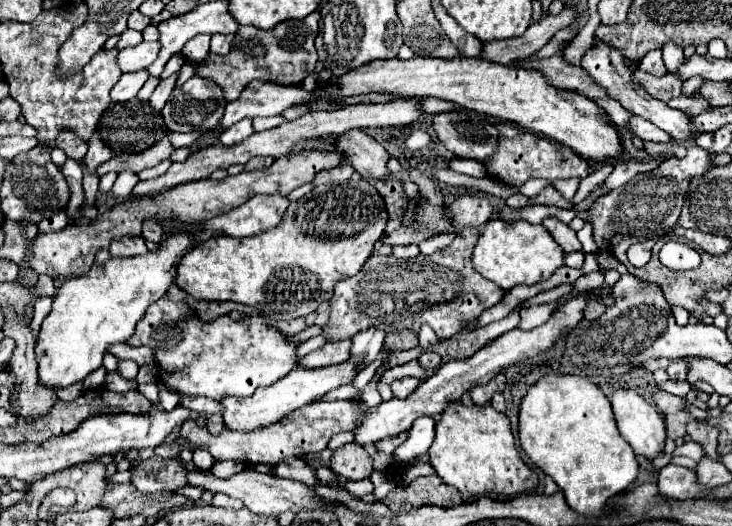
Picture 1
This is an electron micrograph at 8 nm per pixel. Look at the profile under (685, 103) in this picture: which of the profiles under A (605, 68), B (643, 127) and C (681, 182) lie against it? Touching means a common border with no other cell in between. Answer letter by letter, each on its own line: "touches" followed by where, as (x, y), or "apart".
A: touches (678, 109)
B: apart
C: apart

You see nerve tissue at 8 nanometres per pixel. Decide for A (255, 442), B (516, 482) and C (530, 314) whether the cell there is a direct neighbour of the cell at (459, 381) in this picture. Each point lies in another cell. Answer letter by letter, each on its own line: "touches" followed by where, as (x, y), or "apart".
A: touches (358, 419)
B: touches (446, 405)
C: touches (541, 324)

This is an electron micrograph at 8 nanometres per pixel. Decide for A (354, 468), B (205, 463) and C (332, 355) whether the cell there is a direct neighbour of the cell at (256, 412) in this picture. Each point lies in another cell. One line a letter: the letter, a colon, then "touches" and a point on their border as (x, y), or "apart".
A: apart
B: apart
C: touches (322, 367)

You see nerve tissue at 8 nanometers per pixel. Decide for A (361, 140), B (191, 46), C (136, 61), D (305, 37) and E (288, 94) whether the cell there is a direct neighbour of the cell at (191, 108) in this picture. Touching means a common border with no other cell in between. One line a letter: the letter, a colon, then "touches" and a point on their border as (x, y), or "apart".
A: apart
B: apart
C: apart
D: touches (215, 83)
E: touches (222, 113)

